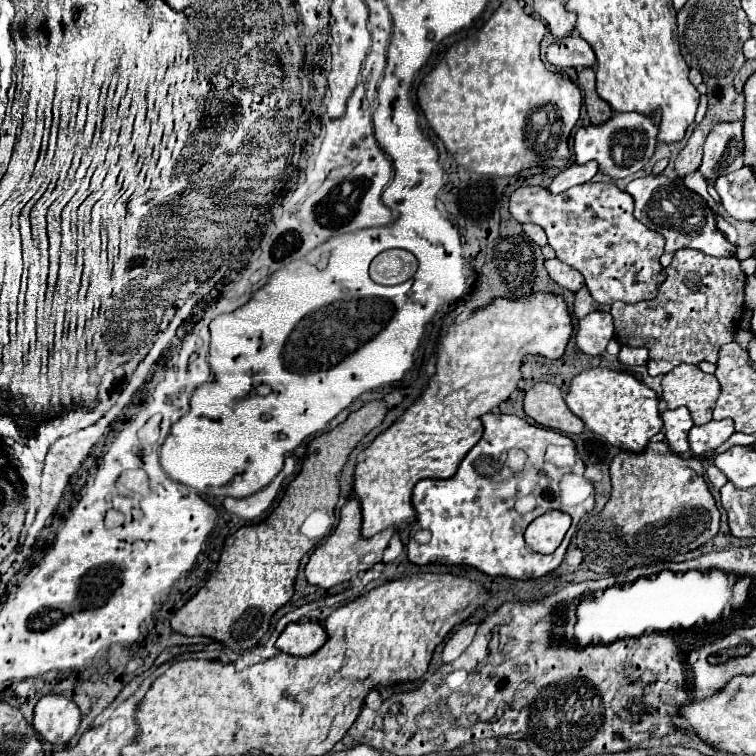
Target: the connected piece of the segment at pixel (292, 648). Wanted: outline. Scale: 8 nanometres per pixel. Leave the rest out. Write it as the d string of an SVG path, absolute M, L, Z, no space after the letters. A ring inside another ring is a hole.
M295 622L289 624L275 646L291 656L309 656L329 640L325 628L317 622Z

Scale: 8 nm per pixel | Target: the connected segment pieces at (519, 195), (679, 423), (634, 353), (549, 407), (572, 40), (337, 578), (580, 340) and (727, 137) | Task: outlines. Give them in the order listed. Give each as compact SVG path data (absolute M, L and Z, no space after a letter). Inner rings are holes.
M581 184L575 188L569 188L563 194L551 194L549 190L541 186L521 186L511 194L509 210L513 218L521 224L537 224L547 232L549 246L557 252L557 258L565 264L579 270L585 278L585 286L591 292L591 298L599 304L613 304L613 302L639 302L655 296L655 290L661 282L661 264L659 258L663 256L665 240L659 232L649 230L643 226L635 216L635 202L631 200L631 194L619 190L615 184Z
M677 408L677 410L665 410L661 414L663 426L665 426L665 438L669 448L675 454L685 454L689 452L689 442L687 442L687 432L693 426L693 420L687 412L687 408Z
M621 346L621 352L619 352L619 360L627 366L645 366L647 360L649 360L649 352L647 348L631 348L631 346Z
M537 382L525 394L523 408L537 424L563 434L579 434L585 428L583 420L567 408L561 390L549 382Z
M571 34L569 38L561 38L547 48L549 64L557 68L591 68L595 66L593 48L579 36Z
M351 498L341 508L341 520L339 520L335 532L321 546L317 546L313 550L313 554L309 556L309 562L305 566L305 576L307 576L307 582L309 584L319 586L319 588L331 588L335 584L341 584L341 582L351 580L355 572L359 572L363 568L369 570L377 562L381 562L383 550L389 546L389 540L395 534L395 528L383 530L383 532L379 532L377 536L373 536L369 540L363 540L361 538L359 528L361 528L361 508L359 508L359 502L355 498ZM359 566L363 566L363 568L359 568Z
M591 312L577 324L575 344L585 354L601 354L613 338L613 318L607 312Z
M717 124L705 140L703 164L699 168L701 174L707 180L715 180L721 174L741 168L743 164L743 124Z

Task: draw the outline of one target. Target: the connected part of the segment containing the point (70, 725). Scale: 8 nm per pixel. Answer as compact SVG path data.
M43 696L35 706L35 730L51 744L65 748L77 734L81 722L81 710L65 696Z

